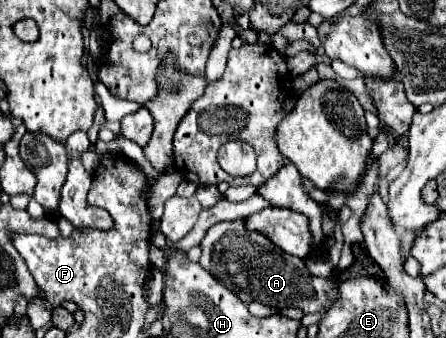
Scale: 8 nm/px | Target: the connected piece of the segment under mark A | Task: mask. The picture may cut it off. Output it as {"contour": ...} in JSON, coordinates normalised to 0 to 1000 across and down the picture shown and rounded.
{"contour":[[[543,648],[475,666],[448,731],[448,784],[552,902],[578,891],[619,914],[655,902],[682,926],[713,926],[740,914],[762,885],[758,843],[744,825],[695,814],[677,766],[619,737],[587,689],[552,683]]]}

